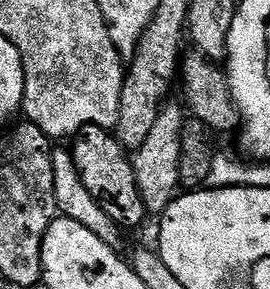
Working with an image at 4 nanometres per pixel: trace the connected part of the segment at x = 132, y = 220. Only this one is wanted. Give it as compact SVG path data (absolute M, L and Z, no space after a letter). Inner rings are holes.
M94 124L87 126L72 141L71 153L73 162L83 178L83 186L87 186L91 198L95 198L95 202L99 202L103 210L107 210L114 224L128 230L139 227L147 219L143 198L135 182L135 170L130 153L118 142L110 129L100 128Z

